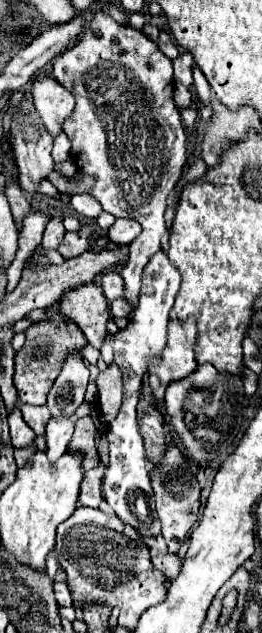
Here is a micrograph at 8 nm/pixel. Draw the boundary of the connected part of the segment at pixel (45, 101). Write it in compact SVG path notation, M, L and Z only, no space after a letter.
M37 74L31 84L31 94L47 130L51 132L51 136L57 136L65 118L73 112L73 94L63 88L51 74Z

